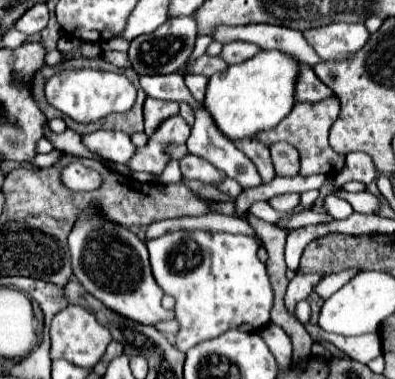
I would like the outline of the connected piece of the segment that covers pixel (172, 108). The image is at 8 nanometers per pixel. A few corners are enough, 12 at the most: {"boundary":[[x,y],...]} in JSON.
{"boundary":[[146,98],[144,124],[146,134],[170,116],[178,114],[176,102]]}

